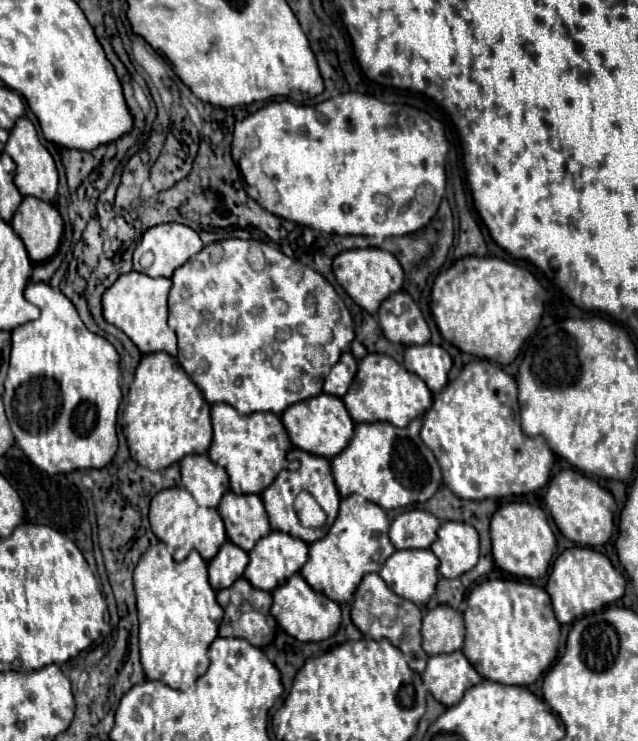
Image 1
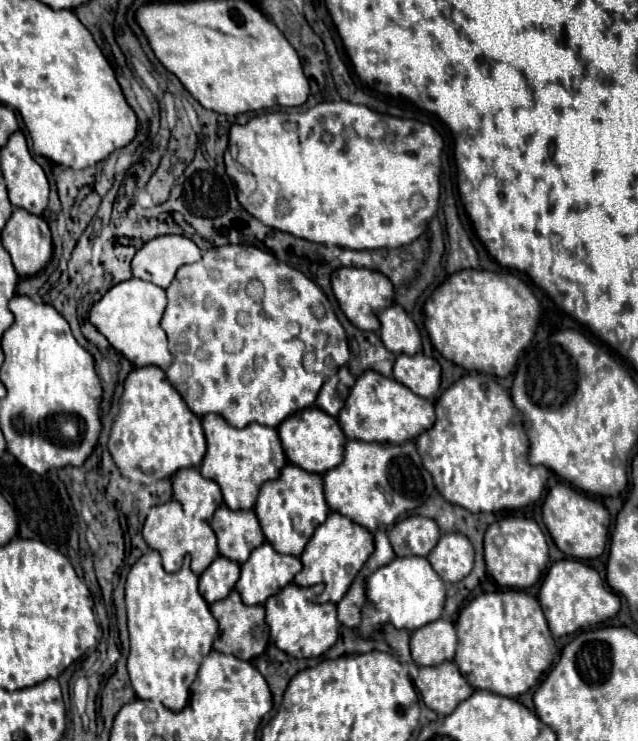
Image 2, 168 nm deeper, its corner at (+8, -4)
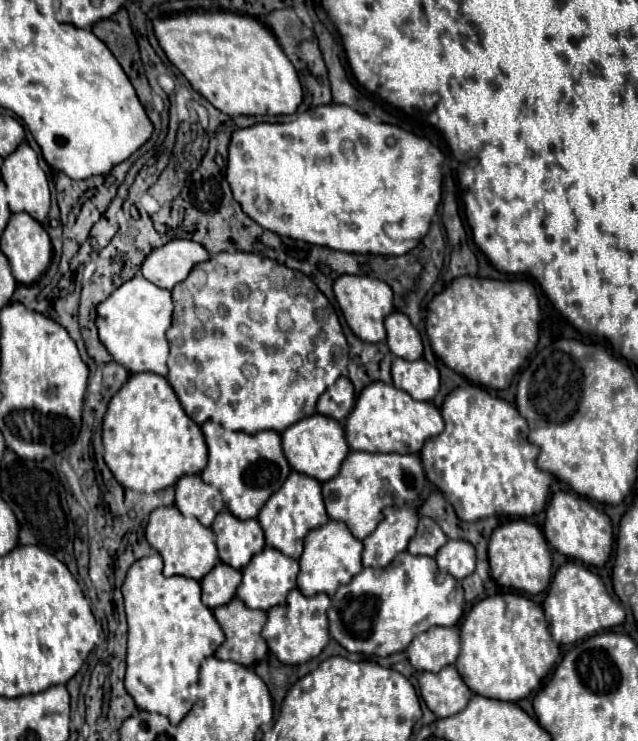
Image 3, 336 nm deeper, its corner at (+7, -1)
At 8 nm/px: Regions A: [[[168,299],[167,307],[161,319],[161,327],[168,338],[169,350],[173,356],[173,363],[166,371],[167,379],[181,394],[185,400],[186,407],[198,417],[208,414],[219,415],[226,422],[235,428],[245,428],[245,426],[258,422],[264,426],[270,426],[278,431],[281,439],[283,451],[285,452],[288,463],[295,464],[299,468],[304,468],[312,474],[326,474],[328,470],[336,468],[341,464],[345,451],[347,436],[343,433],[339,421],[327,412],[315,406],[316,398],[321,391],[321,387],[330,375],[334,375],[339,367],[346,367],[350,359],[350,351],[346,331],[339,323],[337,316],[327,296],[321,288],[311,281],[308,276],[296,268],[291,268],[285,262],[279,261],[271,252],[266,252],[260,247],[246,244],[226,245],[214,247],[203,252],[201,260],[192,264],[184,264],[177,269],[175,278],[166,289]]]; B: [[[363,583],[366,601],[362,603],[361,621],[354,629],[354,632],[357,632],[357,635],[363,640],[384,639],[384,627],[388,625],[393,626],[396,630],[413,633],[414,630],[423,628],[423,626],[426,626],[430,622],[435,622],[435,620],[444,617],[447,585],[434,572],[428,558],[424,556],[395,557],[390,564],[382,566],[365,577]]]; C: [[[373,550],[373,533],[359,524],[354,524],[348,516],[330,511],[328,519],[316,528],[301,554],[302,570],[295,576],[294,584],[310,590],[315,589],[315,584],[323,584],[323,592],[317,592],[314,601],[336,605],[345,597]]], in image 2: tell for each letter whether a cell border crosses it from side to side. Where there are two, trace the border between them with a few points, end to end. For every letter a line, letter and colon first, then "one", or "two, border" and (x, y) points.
A: two, border (314, 405), (302, 408), (289, 415), (276, 429)
B: one
C: one

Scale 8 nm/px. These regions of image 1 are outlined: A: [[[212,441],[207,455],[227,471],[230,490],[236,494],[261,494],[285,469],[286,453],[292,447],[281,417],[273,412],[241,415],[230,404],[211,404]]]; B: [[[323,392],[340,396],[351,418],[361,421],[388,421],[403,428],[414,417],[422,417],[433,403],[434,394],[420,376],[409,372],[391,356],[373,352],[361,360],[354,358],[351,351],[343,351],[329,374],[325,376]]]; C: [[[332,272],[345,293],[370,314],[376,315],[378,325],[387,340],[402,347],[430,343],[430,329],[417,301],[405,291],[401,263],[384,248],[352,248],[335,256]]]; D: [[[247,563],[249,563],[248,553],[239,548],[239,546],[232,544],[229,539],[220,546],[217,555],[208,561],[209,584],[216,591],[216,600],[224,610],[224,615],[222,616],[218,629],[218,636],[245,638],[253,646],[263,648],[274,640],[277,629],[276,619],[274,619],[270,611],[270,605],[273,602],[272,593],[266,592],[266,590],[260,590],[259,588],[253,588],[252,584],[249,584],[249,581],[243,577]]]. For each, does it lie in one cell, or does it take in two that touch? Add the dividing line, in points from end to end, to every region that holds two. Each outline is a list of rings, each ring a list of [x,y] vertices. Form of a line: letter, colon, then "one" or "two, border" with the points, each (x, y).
A: one
B: two, border (358, 361), (357, 369), (342, 397)
C: two, border (403, 288), (387, 295), (378, 305), (376, 314)
D: two, border (242, 577), (235, 579), (226, 587), (216, 591)

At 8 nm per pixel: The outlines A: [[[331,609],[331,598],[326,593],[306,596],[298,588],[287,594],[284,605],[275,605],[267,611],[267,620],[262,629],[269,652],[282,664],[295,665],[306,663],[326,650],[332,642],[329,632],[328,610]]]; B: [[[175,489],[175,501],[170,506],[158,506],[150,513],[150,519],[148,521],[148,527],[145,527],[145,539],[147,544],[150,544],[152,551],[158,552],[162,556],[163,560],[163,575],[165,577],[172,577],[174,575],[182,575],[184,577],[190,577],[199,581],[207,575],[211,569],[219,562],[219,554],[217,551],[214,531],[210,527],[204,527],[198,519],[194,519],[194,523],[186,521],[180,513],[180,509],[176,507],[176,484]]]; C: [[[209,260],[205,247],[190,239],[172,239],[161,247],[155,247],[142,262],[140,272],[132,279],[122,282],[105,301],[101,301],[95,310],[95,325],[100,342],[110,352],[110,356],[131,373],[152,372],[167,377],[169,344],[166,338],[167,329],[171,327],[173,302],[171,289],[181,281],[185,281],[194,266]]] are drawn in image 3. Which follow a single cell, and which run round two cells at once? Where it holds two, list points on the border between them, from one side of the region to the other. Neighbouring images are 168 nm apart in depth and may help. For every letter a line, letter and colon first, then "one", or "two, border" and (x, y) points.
A: one
B: one
C: two, border (140, 271), (144, 277), (155, 284), (170, 290)

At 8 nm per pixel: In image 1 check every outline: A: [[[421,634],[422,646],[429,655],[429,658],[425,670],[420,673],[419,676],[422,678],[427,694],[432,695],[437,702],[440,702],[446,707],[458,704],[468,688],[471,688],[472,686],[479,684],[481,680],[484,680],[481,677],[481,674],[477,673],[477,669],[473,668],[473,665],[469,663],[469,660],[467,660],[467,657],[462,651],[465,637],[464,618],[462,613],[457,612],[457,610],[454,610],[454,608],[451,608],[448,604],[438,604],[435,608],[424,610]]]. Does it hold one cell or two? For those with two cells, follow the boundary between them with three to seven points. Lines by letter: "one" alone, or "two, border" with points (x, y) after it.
A: two, border (461, 650), (456, 649), (449, 652), (434, 653), (429, 656)

